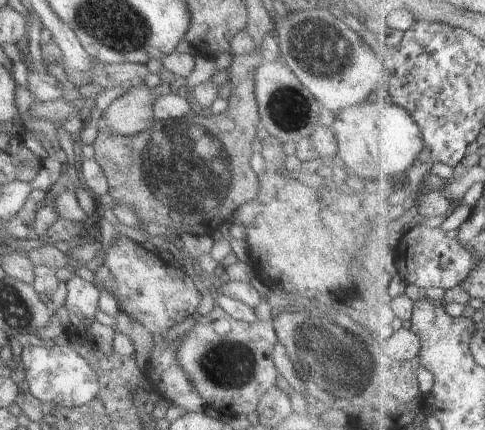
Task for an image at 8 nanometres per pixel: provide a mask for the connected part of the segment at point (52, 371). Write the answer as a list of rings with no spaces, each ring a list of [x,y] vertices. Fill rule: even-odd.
[[[29,345],[20,352],[28,392],[37,400],[59,407],[80,407],[91,402],[99,390],[98,377],[84,358],[69,345]]]

